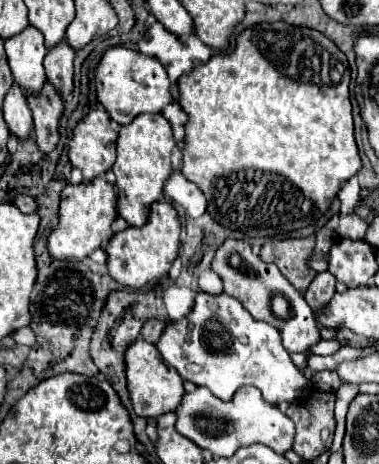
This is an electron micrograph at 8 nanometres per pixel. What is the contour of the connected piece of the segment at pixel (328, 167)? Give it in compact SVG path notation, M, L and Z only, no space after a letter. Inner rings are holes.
M260 22L242 30L236 36L236 46L232 52L214 54L206 64L196 66L190 74L178 78L178 90L180 90L178 104L182 106L182 110L186 110L188 116L188 122L184 126L186 134L184 134L184 148L182 148L182 176L194 182L202 190L202 194L208 200L208 212L218 224L230 230L240 230L248 238L256 238L256 236L278 238L286 232L300 230L308 224L314 224L314 220L320 218L330 208L330 202L336 198L342 184L362 168L356 140L354 140L354 122L352 122L348 84L350 84L350 68L346 56L338 50L338 46L318 30L306 26L290 26L286 22L272 22L272 24Z

